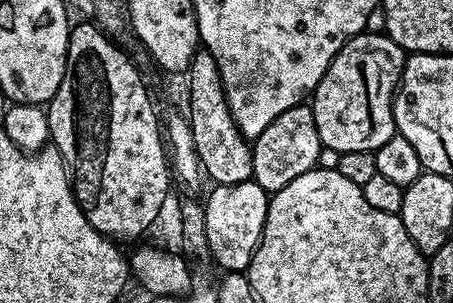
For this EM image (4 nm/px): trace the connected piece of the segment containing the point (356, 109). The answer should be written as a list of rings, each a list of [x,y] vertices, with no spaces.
[[[385,33],[355,35],[339,50],[329,69],[315,86],[309,99],[313,117],[317,121],[320,144],[340,153],[345,151],[375,151],[395,134],[395,93],[399,89],[399,78],[403,76],[405,52]]]

